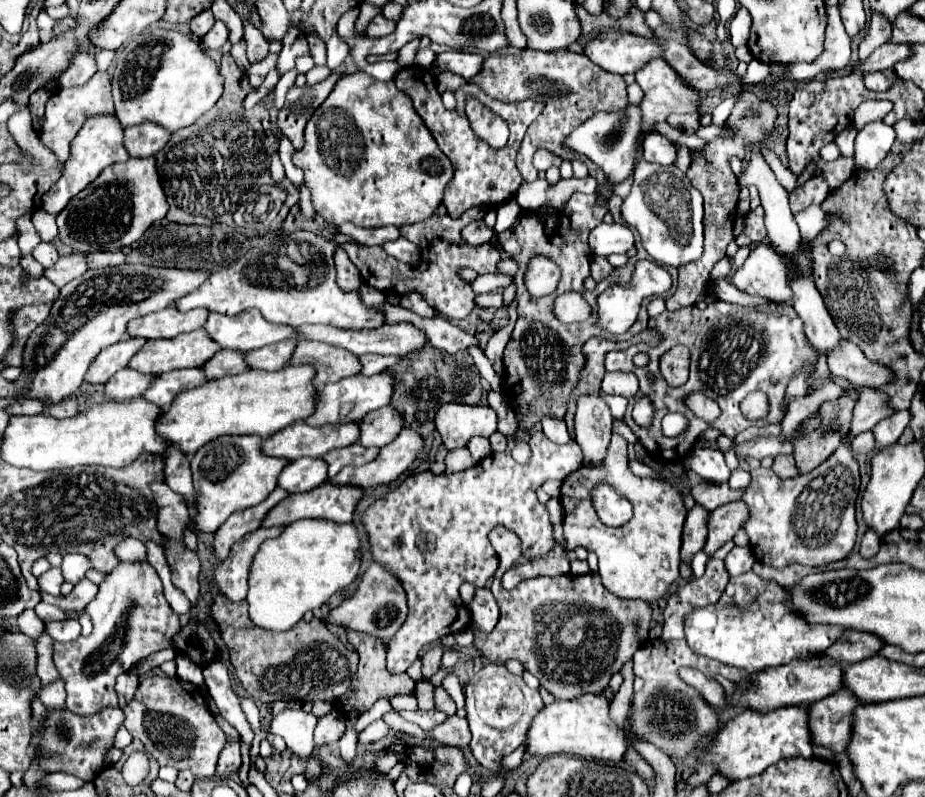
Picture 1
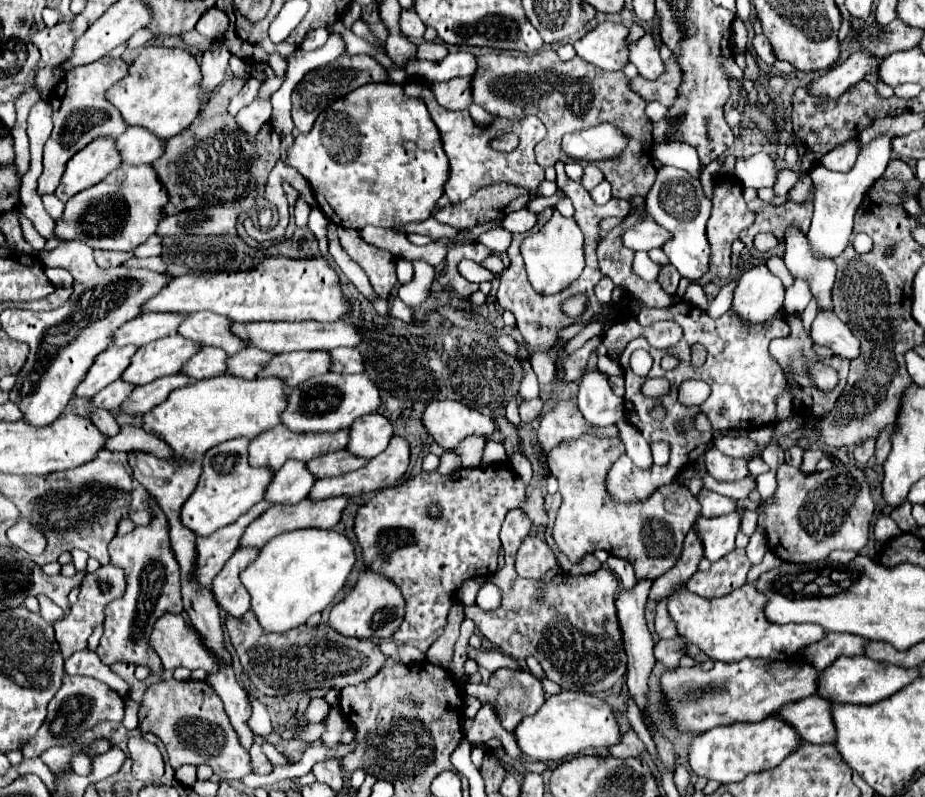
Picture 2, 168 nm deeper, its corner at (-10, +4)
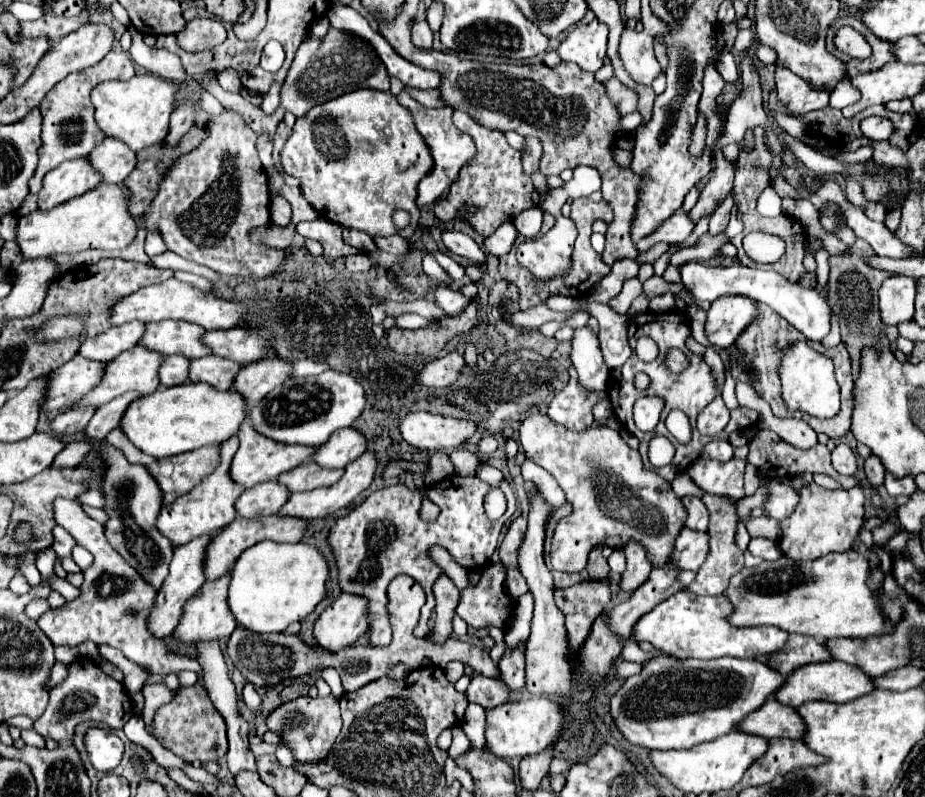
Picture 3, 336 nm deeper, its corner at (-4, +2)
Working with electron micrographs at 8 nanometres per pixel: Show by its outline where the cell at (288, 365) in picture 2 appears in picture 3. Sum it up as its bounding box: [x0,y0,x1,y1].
[233,360,291,410]

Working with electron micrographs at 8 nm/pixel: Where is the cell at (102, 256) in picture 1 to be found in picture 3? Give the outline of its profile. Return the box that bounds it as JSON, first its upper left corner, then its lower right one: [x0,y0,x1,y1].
[145,232,167,256]

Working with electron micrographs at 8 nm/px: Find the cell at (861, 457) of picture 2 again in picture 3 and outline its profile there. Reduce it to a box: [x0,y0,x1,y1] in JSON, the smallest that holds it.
[833,444,857,476]

